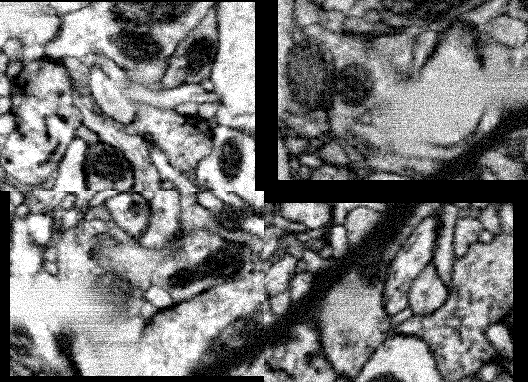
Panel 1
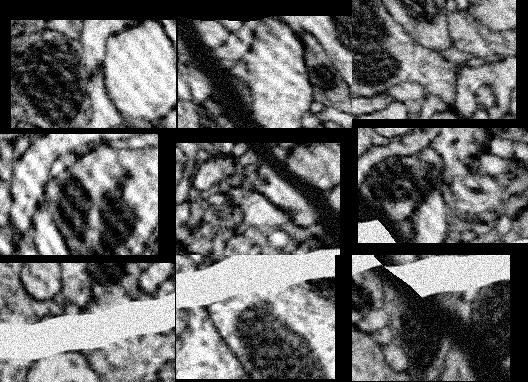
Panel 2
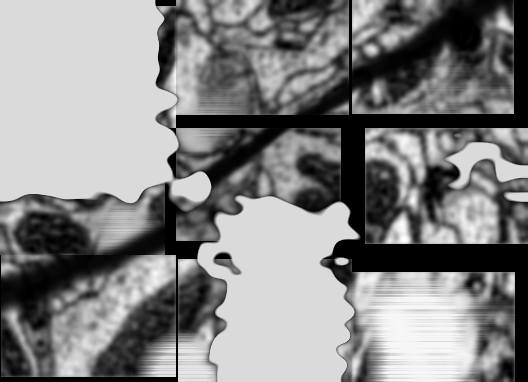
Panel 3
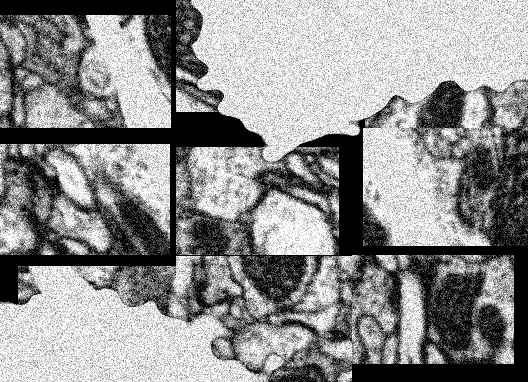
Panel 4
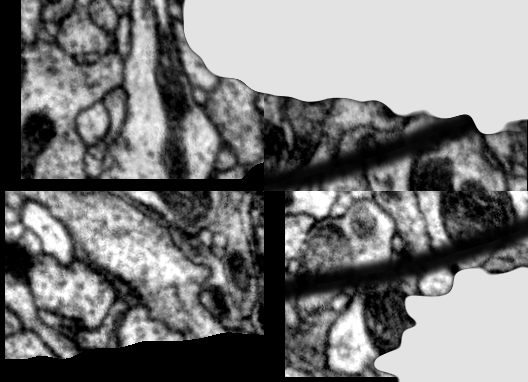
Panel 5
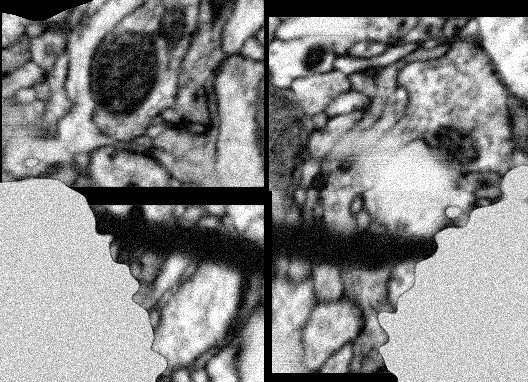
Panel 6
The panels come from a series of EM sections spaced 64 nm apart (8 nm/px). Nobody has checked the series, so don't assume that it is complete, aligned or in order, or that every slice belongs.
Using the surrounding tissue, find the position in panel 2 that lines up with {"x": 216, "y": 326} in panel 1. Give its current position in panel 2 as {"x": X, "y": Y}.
{"x": 306, "y": 336}

